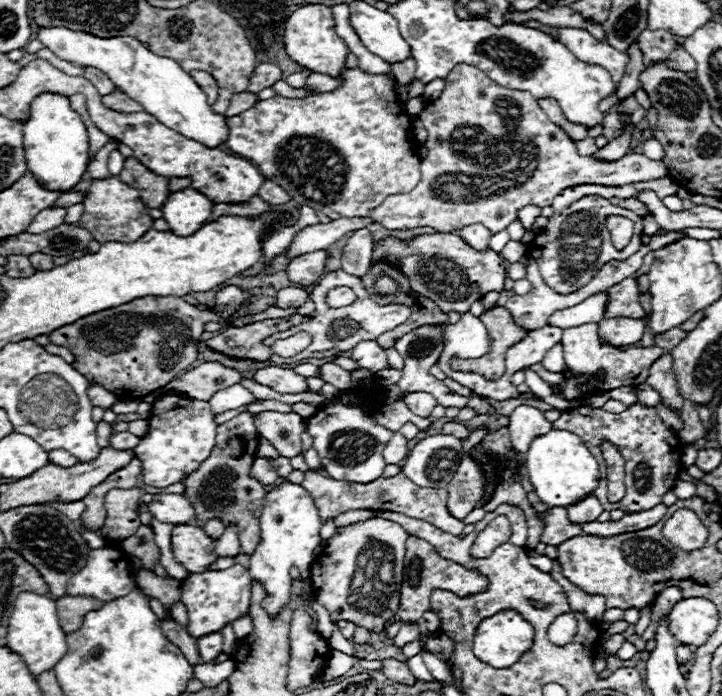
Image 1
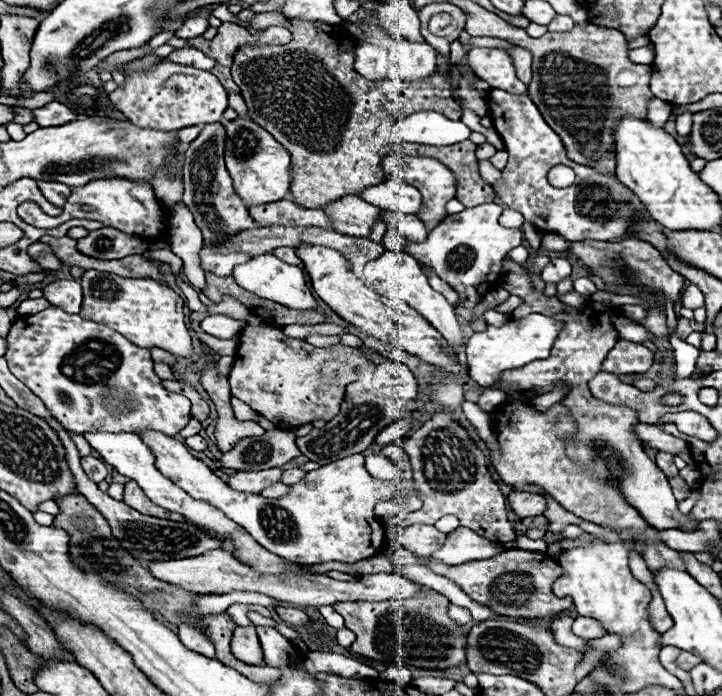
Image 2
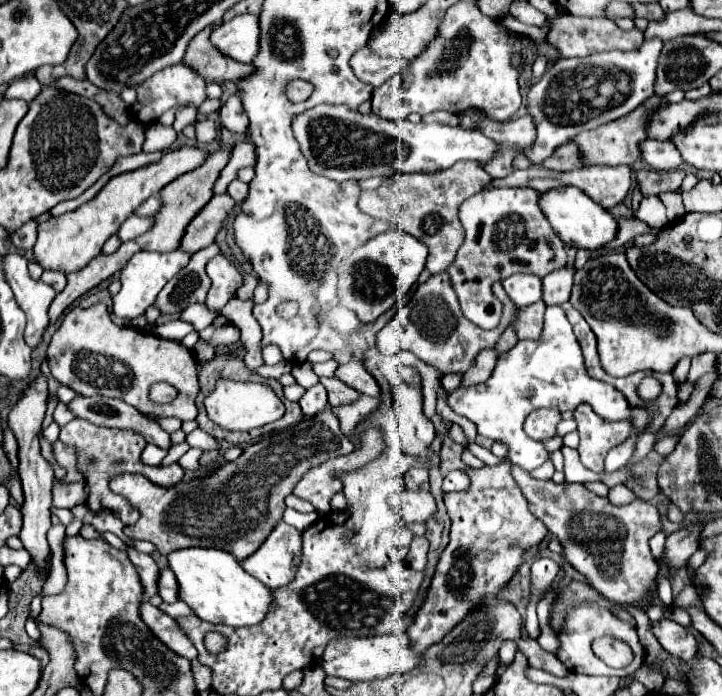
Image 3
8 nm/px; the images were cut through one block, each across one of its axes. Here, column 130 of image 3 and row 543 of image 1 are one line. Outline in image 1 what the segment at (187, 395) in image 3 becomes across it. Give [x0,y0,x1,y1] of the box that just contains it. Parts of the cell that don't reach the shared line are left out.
[310,518,408,634]

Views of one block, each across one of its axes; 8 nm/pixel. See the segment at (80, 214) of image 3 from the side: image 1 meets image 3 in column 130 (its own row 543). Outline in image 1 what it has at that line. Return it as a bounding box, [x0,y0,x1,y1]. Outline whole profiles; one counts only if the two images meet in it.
[172,524,214,572]

